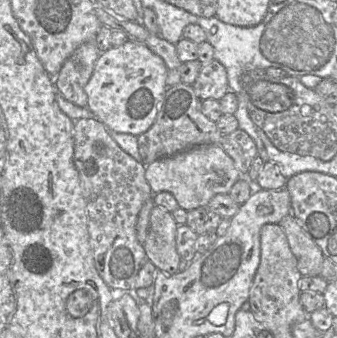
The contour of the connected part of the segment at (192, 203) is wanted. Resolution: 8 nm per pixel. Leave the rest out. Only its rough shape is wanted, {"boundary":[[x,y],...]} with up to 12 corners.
{"boundary":[[219,144],[146,165],[153,194],[186,211],[229,193],[242,175]]}

